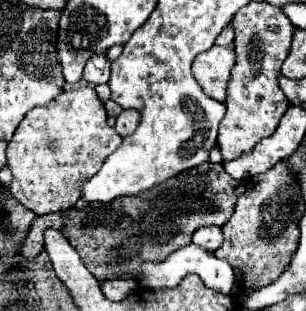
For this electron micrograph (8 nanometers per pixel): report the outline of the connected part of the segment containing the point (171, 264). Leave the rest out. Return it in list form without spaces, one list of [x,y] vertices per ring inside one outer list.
[[[194,242],[188,244],[188,246],[182,246],[176,252],[172,252],[166,260],[140,264],[140,272],[136,274],[136,280],[144,288],[175,288],[188,274],[198,274],[208,288],[220,290],[224,294],[230,294],[230,290],[234,286],[234,280],[232,280],[234,270],[232,270],[232,266],[228,266],[228,262],[224,262],[222,258],[216,258],[212,252],[204,250],[202,246],[196,246]]]

